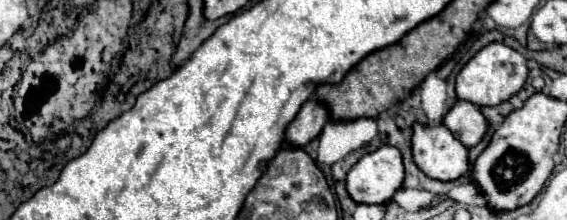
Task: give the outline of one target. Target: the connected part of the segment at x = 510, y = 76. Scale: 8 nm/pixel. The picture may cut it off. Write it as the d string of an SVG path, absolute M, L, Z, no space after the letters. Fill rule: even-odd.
M490 43L484 49L480 49L458 73L456 77L456 93L458 99L470 101L474 105L498 105L512 95L516 95L524 81L528 77L528 67L526 67L526 57L520 55L518 51L502 45L502 43Z

